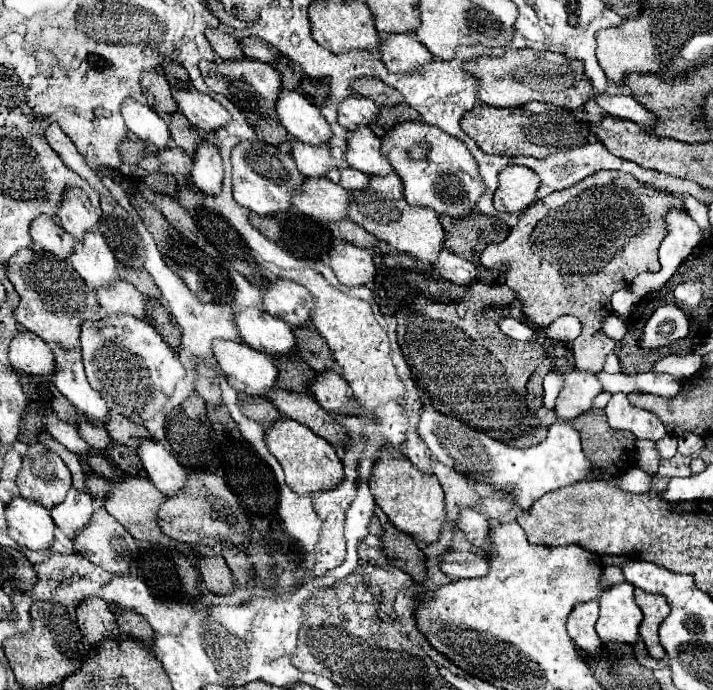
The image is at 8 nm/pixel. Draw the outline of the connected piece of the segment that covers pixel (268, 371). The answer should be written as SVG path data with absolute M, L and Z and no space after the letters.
M215 339L213 355L227 383L239 393L265 397L267 391L275 389L277 367L267 353L253 349L243 341Z

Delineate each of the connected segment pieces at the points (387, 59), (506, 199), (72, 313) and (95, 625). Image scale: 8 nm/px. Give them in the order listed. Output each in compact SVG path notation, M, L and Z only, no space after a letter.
M383 33L381 35L381 47L379 47L381 61L391 73L415 71L433 59L427 47L423 47L423 43L419 43L413 37L415 37L413 33L399 33L399 35Z
M509 165L499 173L499 185L493 193L493 207L505 213L521 213L533 201L539 189L539 177L521 165Z
M19 249L7 261L5 275L19 295L19 305L13 311L17 323L39 335L45 343L79 347L79 325L87 319L101 317L95 293L83 283L83 279L79 279L79 273L73 271L65 259L59 259L53 253Z
M101 597L83 599L75 607L75 615L79 629L91 647L99 645L99 639L119 635L115 615L109 611L109 605Z

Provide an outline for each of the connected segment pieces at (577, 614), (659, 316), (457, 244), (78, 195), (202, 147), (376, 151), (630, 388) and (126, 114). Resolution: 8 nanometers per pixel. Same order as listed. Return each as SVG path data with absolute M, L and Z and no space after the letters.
M581 603L567 617L567 633L569 637L591 655L607 655L601 651L601 639L595 633L595 621L599 616L598 603Z
M675 305L659 307L643 327L639 347L645 351L659 349L683 339L689 333L689 319Z
M471 213L463 219L441 215L439 223L445 229L445 249L471 261L479 269L479 277L485 283L495 283L501 279L497 271L481 267L479 255L489 243L499 243L507 237L509 227L503 221L499 221L497 217L481 215L481 213Z
M69 187L63 191L57 219L59 225L75 239L83 239L83 231L91 231L99 223L97 211L91 207L87 195L79 187Z
M201 141L197 145L197 151L193 155L191 177L195 187L199 187L207 195L217 195L221 191L223 165L221 165L219 149L215 145L207 141Z
M369 127L347 131L347 151L343 157L349 167L367 175L385 175L393 171L385 155L381 155L381 139Z
M635 373L627 375L627 393L653 393L653 395L679 395L683 383L665 373Z
M125 99L121 107L125 125L131 133L135 133L141 141L163 149L171 143L171 133L167 131L167 123L161 115L157 115L143 99Z

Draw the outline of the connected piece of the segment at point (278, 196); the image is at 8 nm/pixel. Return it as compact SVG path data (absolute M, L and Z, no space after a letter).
M239 141L231 151L233 167L233 197L239 205L255 211L257 215L275 215L289 211L291 195L303 183L295 161L283 149L269 145L265 141Z

